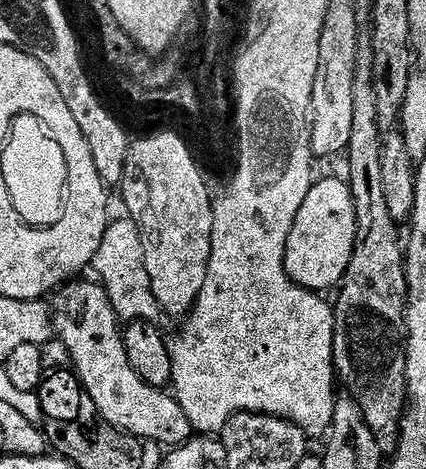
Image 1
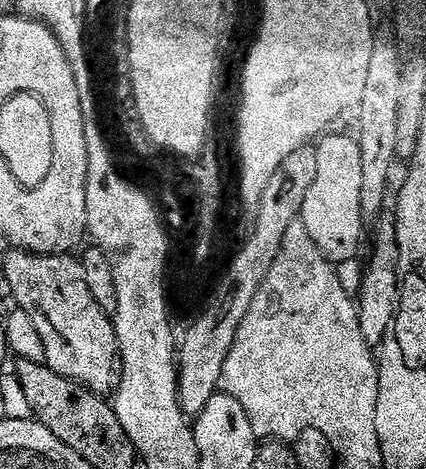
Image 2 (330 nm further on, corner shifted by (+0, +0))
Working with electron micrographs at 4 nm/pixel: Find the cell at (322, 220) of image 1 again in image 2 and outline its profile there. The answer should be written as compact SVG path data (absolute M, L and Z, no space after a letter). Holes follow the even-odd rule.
M331 134L325 135L315 145L315 149L318 154L317 177L314 178L314 186L310 186L309 192L306 193L306 202L300 211L299 223L303 224L306 234L314 238L314 246L318 246L320 253L337 266L361 255L360 239L363 238L366 227L362 214L362 150L360 141L355 135L331 136Z

